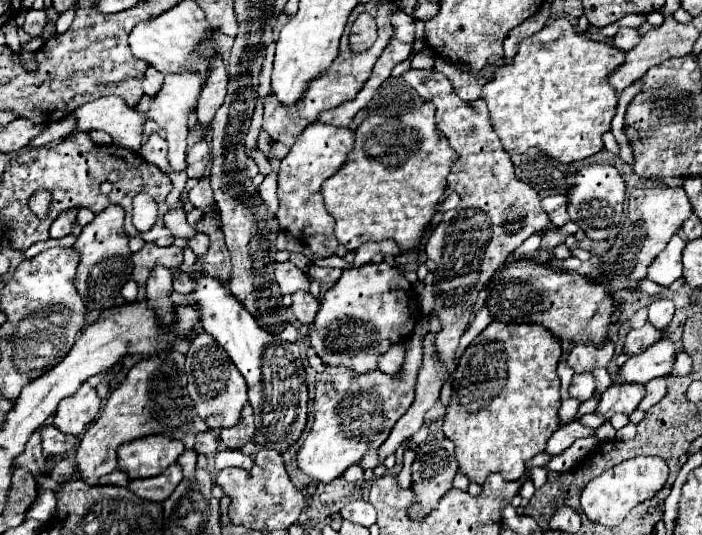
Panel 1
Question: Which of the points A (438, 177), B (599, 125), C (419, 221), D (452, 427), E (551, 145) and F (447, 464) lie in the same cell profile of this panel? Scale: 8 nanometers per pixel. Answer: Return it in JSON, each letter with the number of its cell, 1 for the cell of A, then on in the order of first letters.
{"A":1,"B":2,"C":1,"D":3,"E":2,"F":4}

